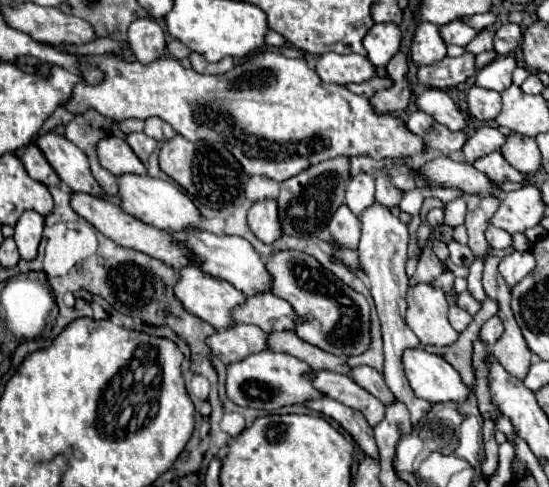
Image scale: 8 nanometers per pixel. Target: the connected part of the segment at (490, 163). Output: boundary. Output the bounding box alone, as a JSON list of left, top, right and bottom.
[472,152,526,184]

